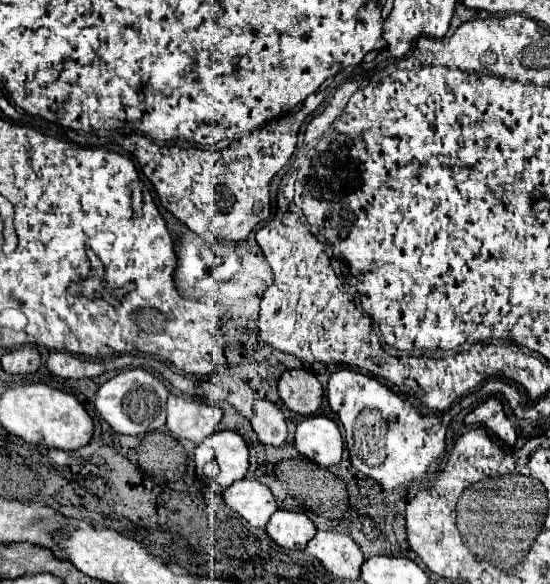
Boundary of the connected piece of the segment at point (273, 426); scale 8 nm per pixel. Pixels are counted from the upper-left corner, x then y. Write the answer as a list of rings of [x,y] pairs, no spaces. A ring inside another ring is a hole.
[[[260,399],[254,403],[254,417],[250,419],[252,429],[256,431],[258,439],[266,445],[280,447],[286,441],[286,419],[278,405],[268,399]]]

